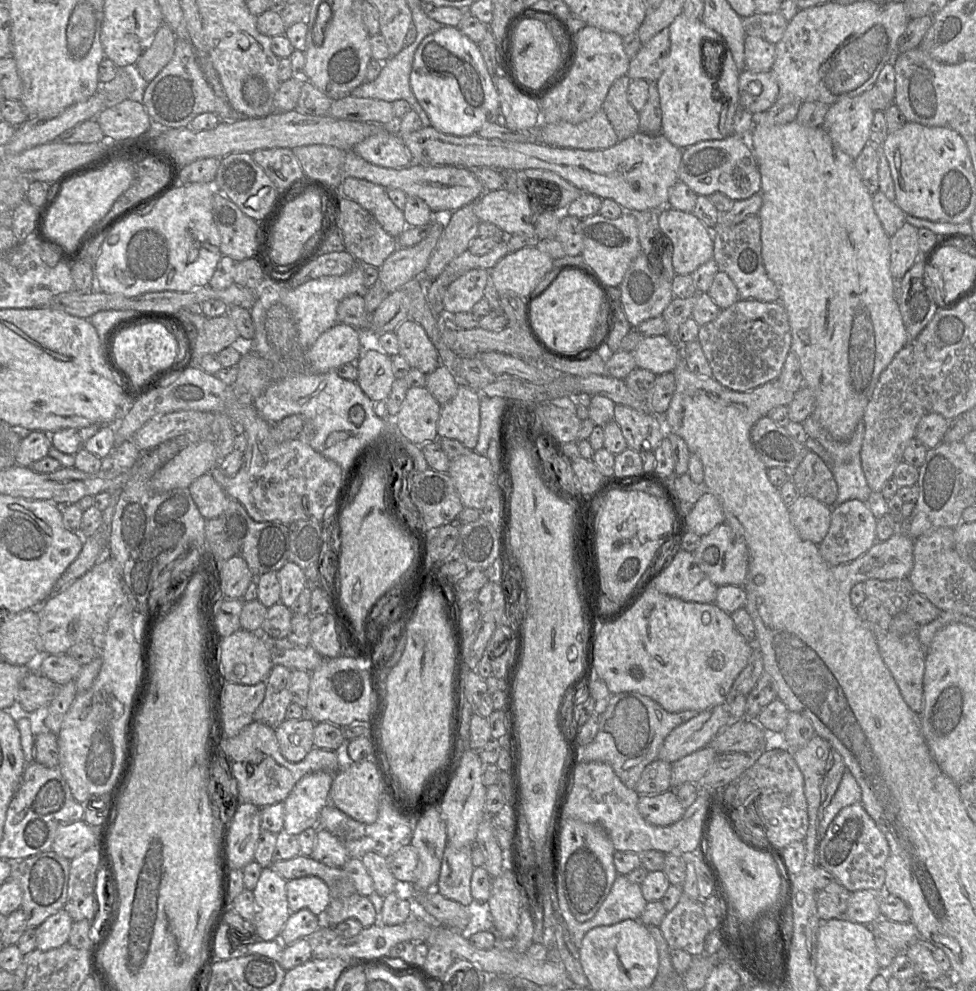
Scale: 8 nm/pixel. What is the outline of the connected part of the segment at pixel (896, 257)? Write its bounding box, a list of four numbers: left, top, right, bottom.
[890,222,920,279]

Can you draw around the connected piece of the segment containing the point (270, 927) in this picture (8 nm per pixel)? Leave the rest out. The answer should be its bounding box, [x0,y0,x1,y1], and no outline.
[252,867,290,940]

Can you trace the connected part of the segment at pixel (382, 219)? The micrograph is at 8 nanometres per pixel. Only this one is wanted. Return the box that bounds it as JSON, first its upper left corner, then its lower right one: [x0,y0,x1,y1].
[338,177,406,239]

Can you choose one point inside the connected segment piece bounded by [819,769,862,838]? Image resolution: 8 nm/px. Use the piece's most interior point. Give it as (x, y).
(848, 792)

